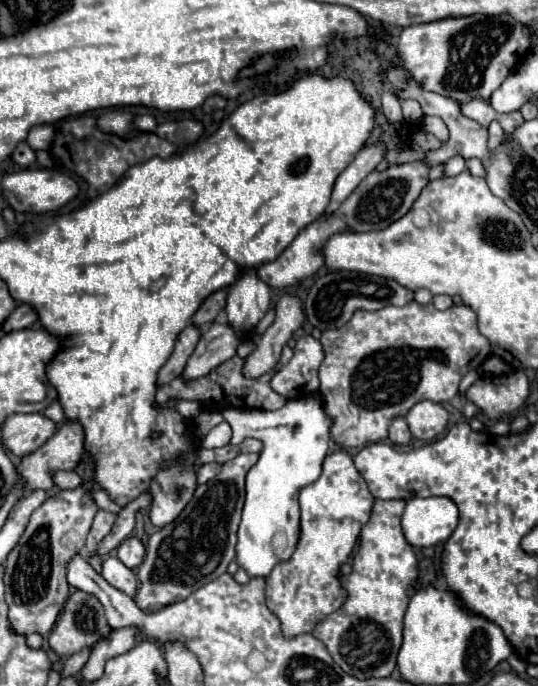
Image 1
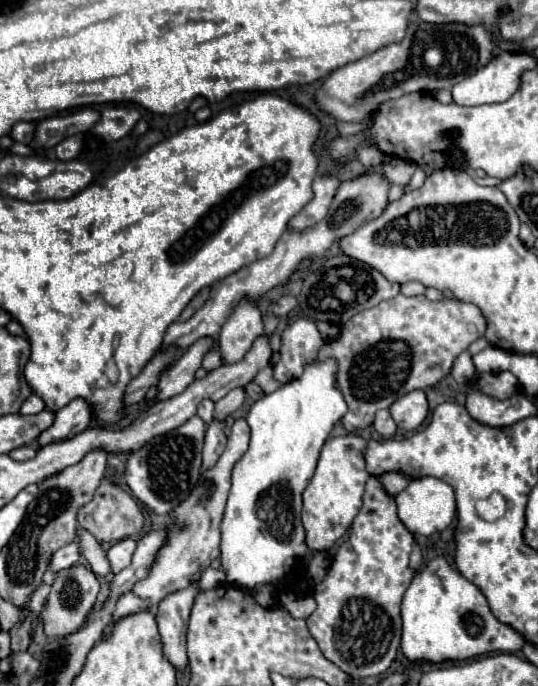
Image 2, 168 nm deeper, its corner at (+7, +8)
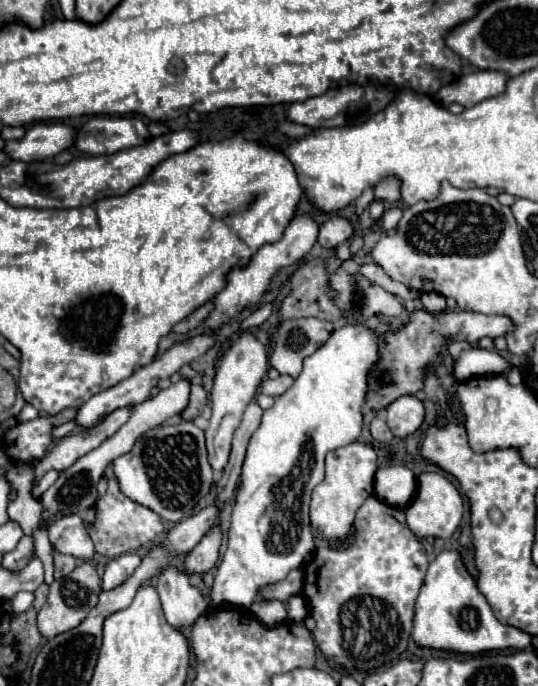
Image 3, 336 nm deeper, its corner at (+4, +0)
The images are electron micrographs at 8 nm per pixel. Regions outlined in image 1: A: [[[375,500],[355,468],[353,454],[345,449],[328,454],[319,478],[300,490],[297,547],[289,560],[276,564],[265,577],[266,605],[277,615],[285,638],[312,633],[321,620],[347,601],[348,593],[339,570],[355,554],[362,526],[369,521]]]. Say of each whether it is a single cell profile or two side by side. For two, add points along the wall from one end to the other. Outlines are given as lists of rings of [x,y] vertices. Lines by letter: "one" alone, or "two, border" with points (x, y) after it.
A: one

